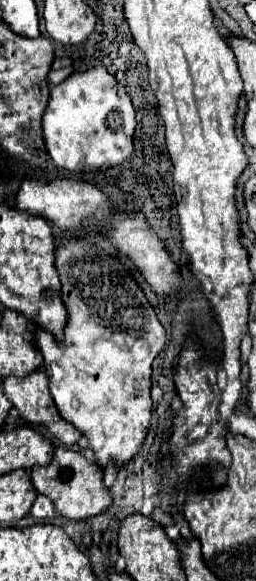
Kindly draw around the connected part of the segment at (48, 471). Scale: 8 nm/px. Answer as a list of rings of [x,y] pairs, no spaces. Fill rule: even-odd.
[[[64,445],[54,449],[52,461],[48,465],[36,465],[30,473],[36,491],[52,499],[56,511],[68,519],[88,519],[110,507],[110,493],[102,485],[102,475],[104,469],[98,463],[88,461],[80,451]]]

